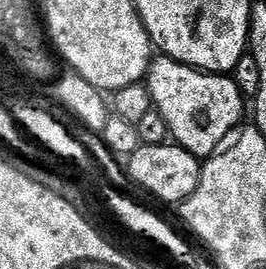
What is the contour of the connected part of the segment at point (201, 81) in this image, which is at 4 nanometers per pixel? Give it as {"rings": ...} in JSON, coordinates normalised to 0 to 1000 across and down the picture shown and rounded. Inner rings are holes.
{"rings":[[[590,212],[560,253],[553,320],[575,361],[586,424],[594,431],[605,424],[609,450],[635,468],[662,543],[699,546],[711,565],[744,584],[805,572],[910,468],[906,439],[917,428],[925,439],[929,428],[925,357],[910,353],[887,290],[846,271],[774,271],[744,264],[733,249],[707,249],[699,234],[673,234],[662,219]]]}

